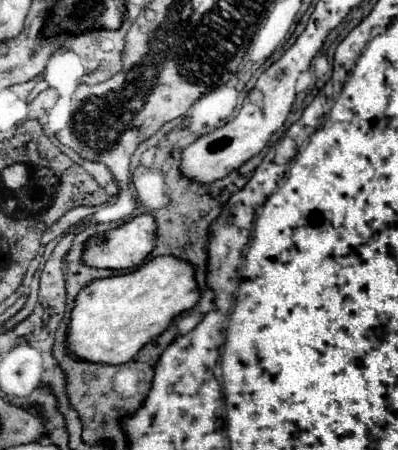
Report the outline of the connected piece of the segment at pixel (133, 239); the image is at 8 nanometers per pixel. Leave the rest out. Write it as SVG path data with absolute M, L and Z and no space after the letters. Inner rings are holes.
M140 214L132 218L130 222L102 234L96 238L90 238L86 244L86 250L82 254L84 264L96 266L96 268L112 268L112 270L128 270L140 266L146 256L154 250L156 246L156 220L152 214Z

